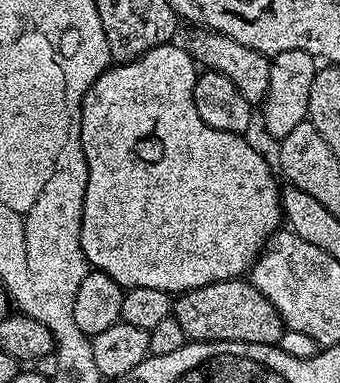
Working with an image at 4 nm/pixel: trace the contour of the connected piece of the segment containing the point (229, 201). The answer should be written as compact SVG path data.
M169 44L169 45L167 45L167 46L159 46L159 47L158 47L158 48L150 48L150 52L146 52L146 53L145 53L145 54L143 54L143 56L142 56L142 57L141 57L141 58L135 58L135 59L134 59L134 61L132 61L132 62L121 62L121 63L119 63L119 64L112 64L112 65L109 65L109 67L108 67L108 69L106 69L106 70L104 70L104 71L103 71L103 72L101 72L101 73L100 73L100 75L99 75L99 76L98 76L98 80L94 80L94 84L93 84L93 85L92 85L92 87L90 87L90 89L89 89L89 90L88 90L88 91L87 91L87 92L86 92L86 96L85 96L85 97L84 97L84 103L83 103L83 104L82 104L82 116L81 116L81 117L80 117L80 135L81 135L81 136L82 136L82 152L83 152L83 153L84 153L84 159L85 159L85 160L86 160L86 164L87 164L87 165L88 165L88 179L87 179L87 180L86 180L86 196L85 196L85 197L84 197L84 207L83 207L83 208L82 208L82 216L81 216L81 217L80 217L80 219L81 219L81 220L82 220L82 228L81 228L81 229L80 229L80 247L81 247L81 248L82 248L82 252L83 252L83 253L84 253L84 259L86 259L86 260L87 260L87 262L88 262L88 264L89 264L89 267L92 267L92 268L95 268L95 269L97 269L97 270L100 270L100 271L101 271L101 272L102 272L102 273L103 273L103 274L105 274L105 275L106 275L106 276L110 276L110 280L114 280L114 281L115 281L115 282L117 282L117 283L118 283L118 284L119 284L119 285L120 285L120 286L123 286L123 287L124 287L124 289L125 289L125 290L133 290L133 289L134 289L134 288L162 288L162 289L163 289L163 290L164 290L164 291L165 291L165 292L167 292L167 293L168 293L168 294L170 294L170 295L173 295L173 296L176 296L176 295L179 295L179 294L180 294L180 293L181 293L181 292L187 292L187 291L190 291L190 290L197 290L197 289L198 289L198 288L202 288L202 287L203 287L203 286L205 286L205 285L206 285L206 284L214 284L214 283L215 283L215 282L221 282L221 281L222 281L222 280L230 280L230 279L231 279L231 278L238 278L238 277L241 277L241 276L244 276L244 275L247 275L247 274L248 274L248 273L249 273L249 271L251 271L251 268L252 268L252 264L253 264L253 262L255 262L255 261L256 261L256 259L257 259L257 258L259 258L259 257L260 257L260 255L261 255L261 254L263 254L263 253L264 253L264 251L265 251L265 249L266 249L266 247L267 247L267 245L268 245L268 241L270 241L270 240L271 240L271 238L272 238L272 235L273 235L273 234L275 234L275 233L276 233L276 231L277 231L277 230L279 230L279 229L281 229L281 226L282 226L282 211L281 211L281 208L280 208L280 195L281 195L281 193L282 193L282 186L279 186L279 184L278 184L278 183L276 183L276 178L277 178L277 175L276 175L276 174L275 174L275 173L274 173L274 170L273 170L273 174L274 174L274 175L272 175L272 170L271 170L271 168L270 168L270 167L268 167L268 162L267 162L267 160L266 160L266 159L264 159L264 158L263 158L263 156L262 156L262 155L260 155L260 154L259 154L259 152L258 152L258 151L256 151L256 150L255 150L255 148L254 148L254 147L252 147L252 146L251 146L251 144L250 144L250 143L248 143L248 142L247 142L247 141L248 141L248 140L249 140L249 139L248 139L248 138L247 138L247 137L244 137L244 136L241 136L241 135L239 135L239 134L231 134L231 133L230 133L230 132L222 132L222 131L221 131L221 130L219 130L219 129L218 129L218 128L210 128L210 124L206 124L206 123L205 123L205 122L204 122L204 121L203 121L203 120L202 120L202 116L198 116L198 108L194 108L194 92L193 92L193 91L192 91L192 89L193 89L193 88L194 88L194 84L195 84L195 83L196 83L196 80L197 80L197 77L198 77L198 63L197 63L197 61L196 61L196 59L195 59L195 58L193 58L193 57L192 57L192 55L191 55L191 53L189 53L189 51L188 51L188 50L187 50L187 49L185 49L185 47L184 47L184 50L183 50L183 48L182 48L182 47L180 47L180 46L176 46L176 45L177 45L177 44Z

